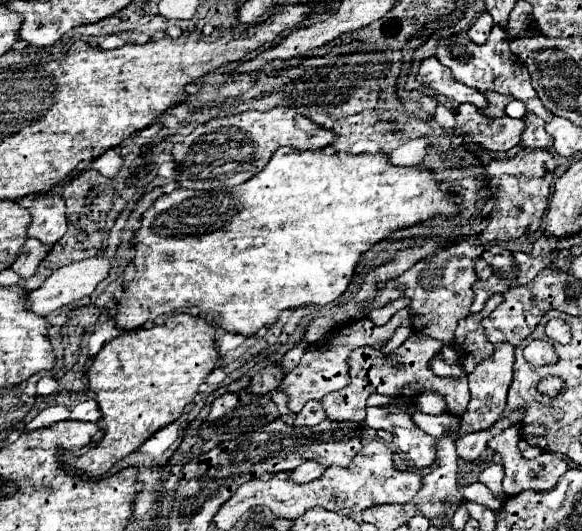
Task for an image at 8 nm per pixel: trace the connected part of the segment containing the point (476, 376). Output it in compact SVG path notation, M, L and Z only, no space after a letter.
M495 344L493 356L489 356L489 360L483 360L481 364L477 364L477 368L469 374L471 402L469 402L465 416L459 418L461 420L459 436L489 428L491 424L495 424L499 420L499 416L501 416L501 412L505 410L505 404L507 404L507 390L509 390L511 376L513 376L513 362L515 362L515 346Z

